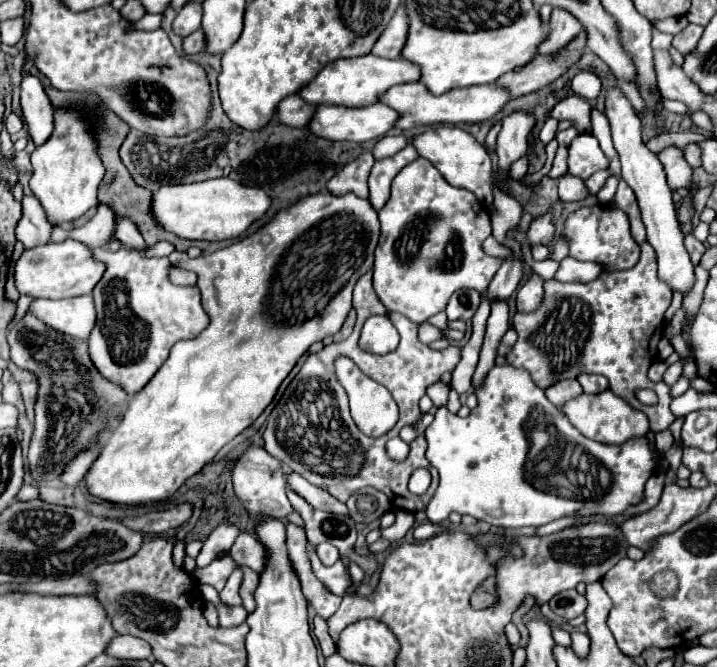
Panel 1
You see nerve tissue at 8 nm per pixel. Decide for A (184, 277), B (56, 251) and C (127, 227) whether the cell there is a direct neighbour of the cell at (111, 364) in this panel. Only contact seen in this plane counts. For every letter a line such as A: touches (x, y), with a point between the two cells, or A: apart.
A: touches (177, 283)
B: touches (103, 273)
C: touches (134, 247)

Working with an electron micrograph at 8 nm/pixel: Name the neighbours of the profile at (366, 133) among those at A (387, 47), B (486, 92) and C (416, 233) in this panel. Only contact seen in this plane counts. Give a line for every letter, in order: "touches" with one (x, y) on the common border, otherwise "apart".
A: apart
B: touches (394, 109)
C: apart

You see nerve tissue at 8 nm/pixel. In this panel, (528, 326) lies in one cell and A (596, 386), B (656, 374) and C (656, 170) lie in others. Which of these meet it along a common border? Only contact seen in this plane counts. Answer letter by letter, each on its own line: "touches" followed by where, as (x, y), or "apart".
A: touches (595, 373)
B: touches (647, 373)
C: touches (657, 266)

